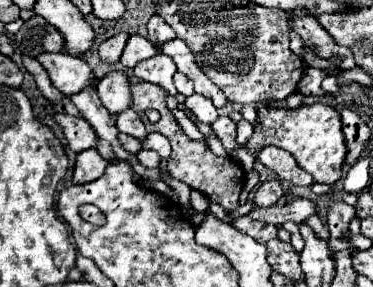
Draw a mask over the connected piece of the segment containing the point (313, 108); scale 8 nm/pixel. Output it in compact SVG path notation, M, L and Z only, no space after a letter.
M315 102L315 104L303 104L295 110L291 108L257 108L257 122L253 124L253 136L245 142L247 150L259 158L259 152L265 146L277 146L287 150L297 164L313 176L319 184L335 184L343 172L343 162L347 154L343 130L341 130L341 118L339 112L327 104Z

